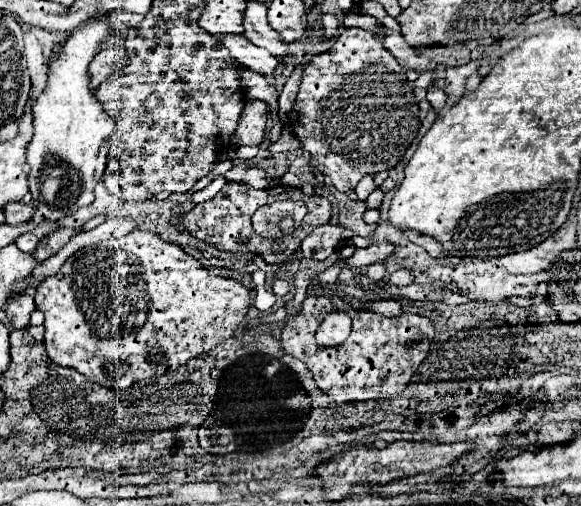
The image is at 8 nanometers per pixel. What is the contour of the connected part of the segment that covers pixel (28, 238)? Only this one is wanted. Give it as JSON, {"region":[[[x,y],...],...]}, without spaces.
{"region":[[[22,234],[18,240],[16,240],[16,246],[22,250],[22,252],[34,252],[34,248],[38,246],[38,238],[34,234]]]}

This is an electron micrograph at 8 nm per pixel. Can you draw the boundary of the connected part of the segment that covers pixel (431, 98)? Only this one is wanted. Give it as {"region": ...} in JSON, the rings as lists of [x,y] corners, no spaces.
{"region":[[[430,86],[430,88],[428,88],[428,96],[426,96],[426,100],[432,104],[434,112],[436,112],[436,114],[440,114],[440,110],[442,110],[442,108],[444,108],[444,104],[446,104],[446,94],[444,94],[442,90],[438,90],[438,88]]]}

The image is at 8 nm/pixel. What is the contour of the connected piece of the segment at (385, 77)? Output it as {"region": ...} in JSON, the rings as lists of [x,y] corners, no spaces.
{"region":[[[346,28],[336,38],[334,52],[320,54],[314,58],[314,64],[306,66],[298,98],[288,120],[292,132],[304,144],[304,150],[312,154],[312,166],[328,176],[340,192],[354,190],[364,176],[376,176],[382,170],[394,168],[404,158],[420,130],[418,104],[404,68],[372,32],[362,28]]]}

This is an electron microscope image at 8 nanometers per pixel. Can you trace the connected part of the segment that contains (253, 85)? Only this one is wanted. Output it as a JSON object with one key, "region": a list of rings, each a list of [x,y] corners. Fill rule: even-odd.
{"region":[[[244,68],[240,76],[242,76],[242,90],[244,90],[246,98],[256,98],[256,100],[262,100],[266,104],[278,102],[278,92],[270,84],[268,78],[264,78],[262,74],[256,74],[248,68]]]}

